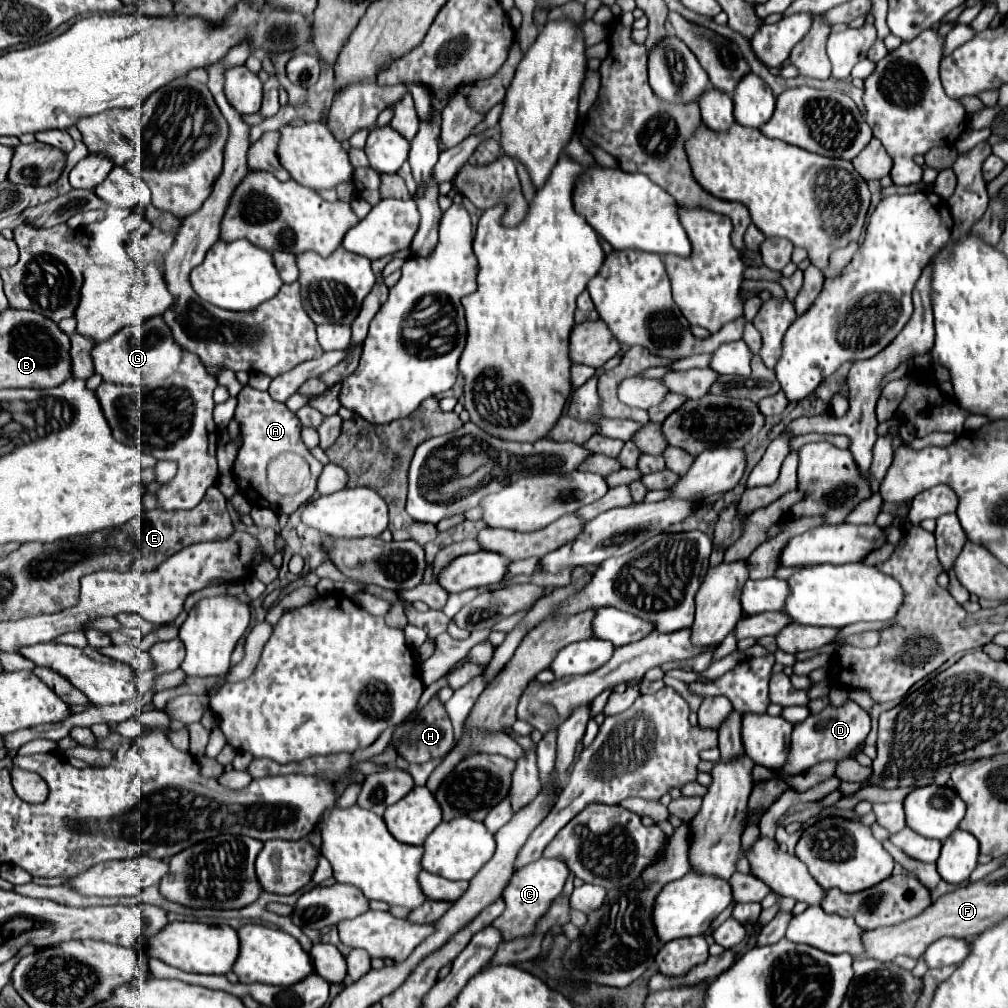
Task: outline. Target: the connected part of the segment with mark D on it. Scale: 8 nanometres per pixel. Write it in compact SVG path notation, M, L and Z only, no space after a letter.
M845 701L839 707L827 705L821 713L809 715L803 723L793 727L791 735L791 753L787 753L787 765L783 769L775 769L779 775L797 775L805 773L809 767L823 763L823 761L843 761L851 757L855 747L859 747L871 731L869 713L863 711L855 701Z

